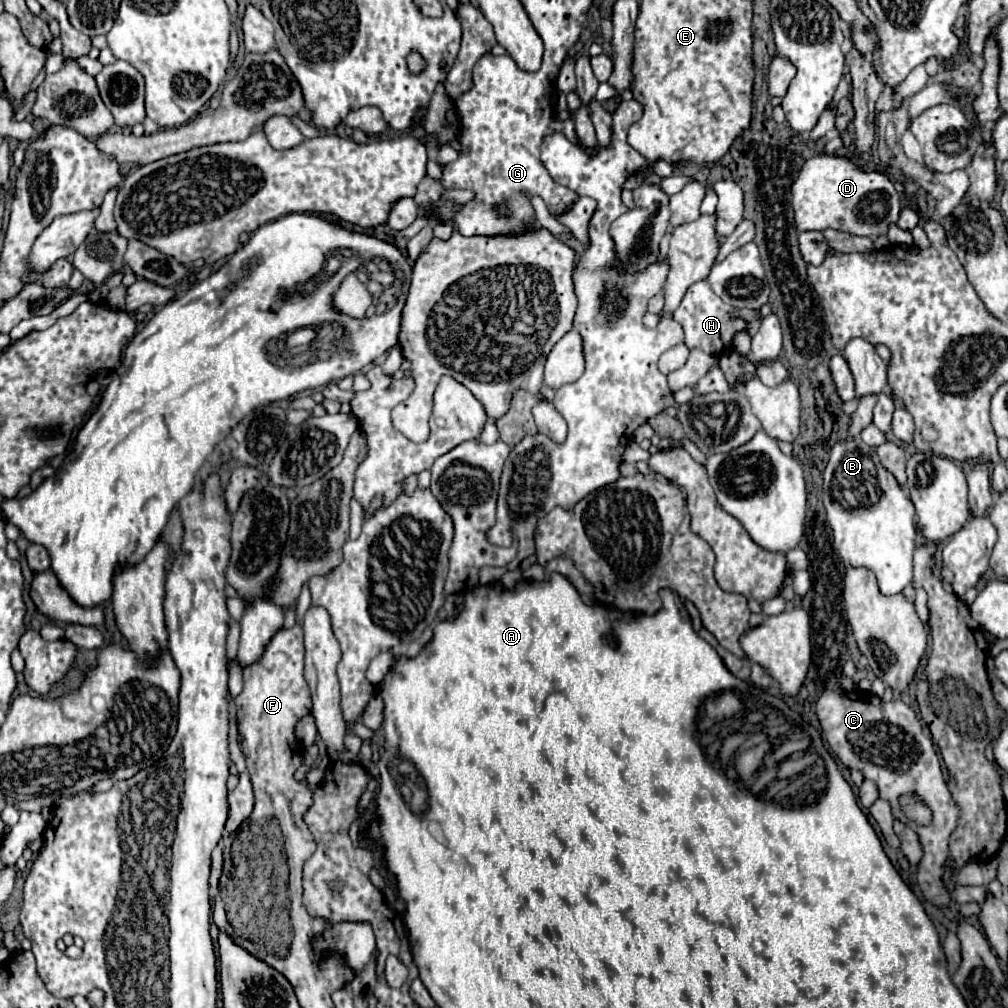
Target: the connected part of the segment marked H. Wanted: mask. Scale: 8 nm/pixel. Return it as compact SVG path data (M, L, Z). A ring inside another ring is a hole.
M705 280L693 284L687 290L687 294L681 300L679 308L675 310L673 318L683 326L687 348L701 348L703 352L713 354L713 356L725 354L731 348L733 336L739 330L747 328L749 334L755 334L759 324L761 324L759 312L751 312L751 310L743 310L743 308L731 308L729 304L719 300L719 296L715 296L715 292L711 292L711 286Z

